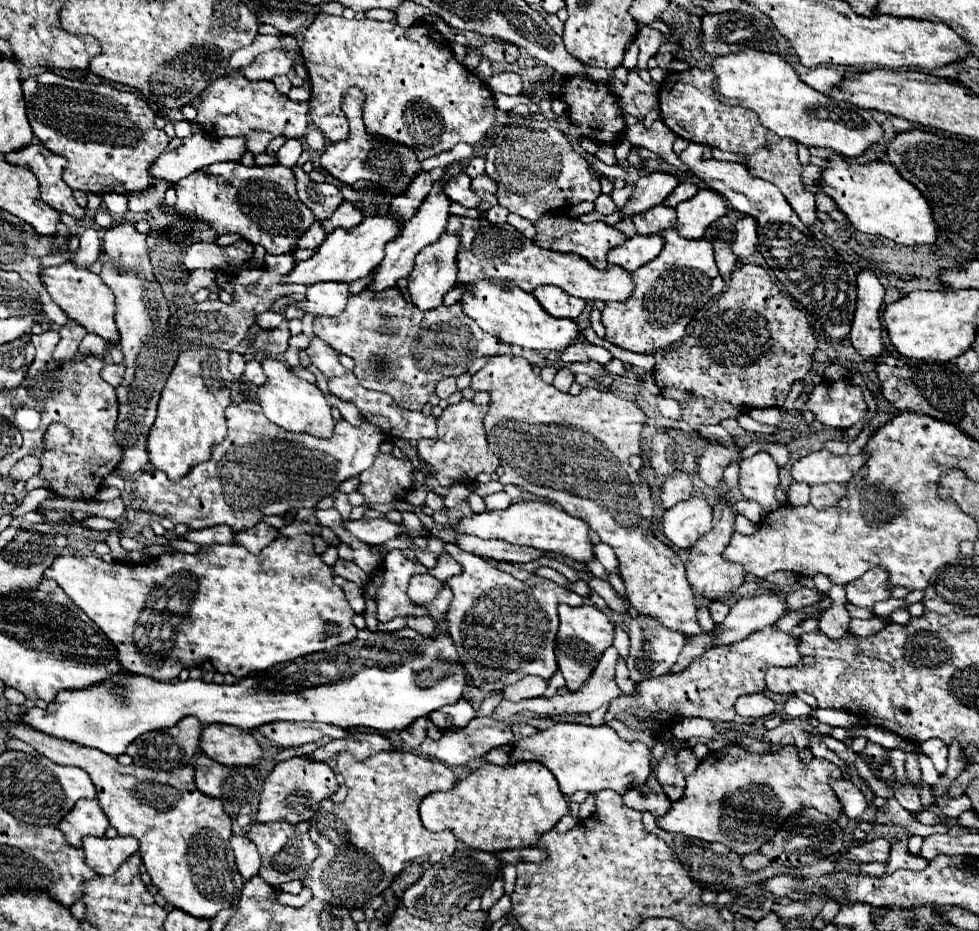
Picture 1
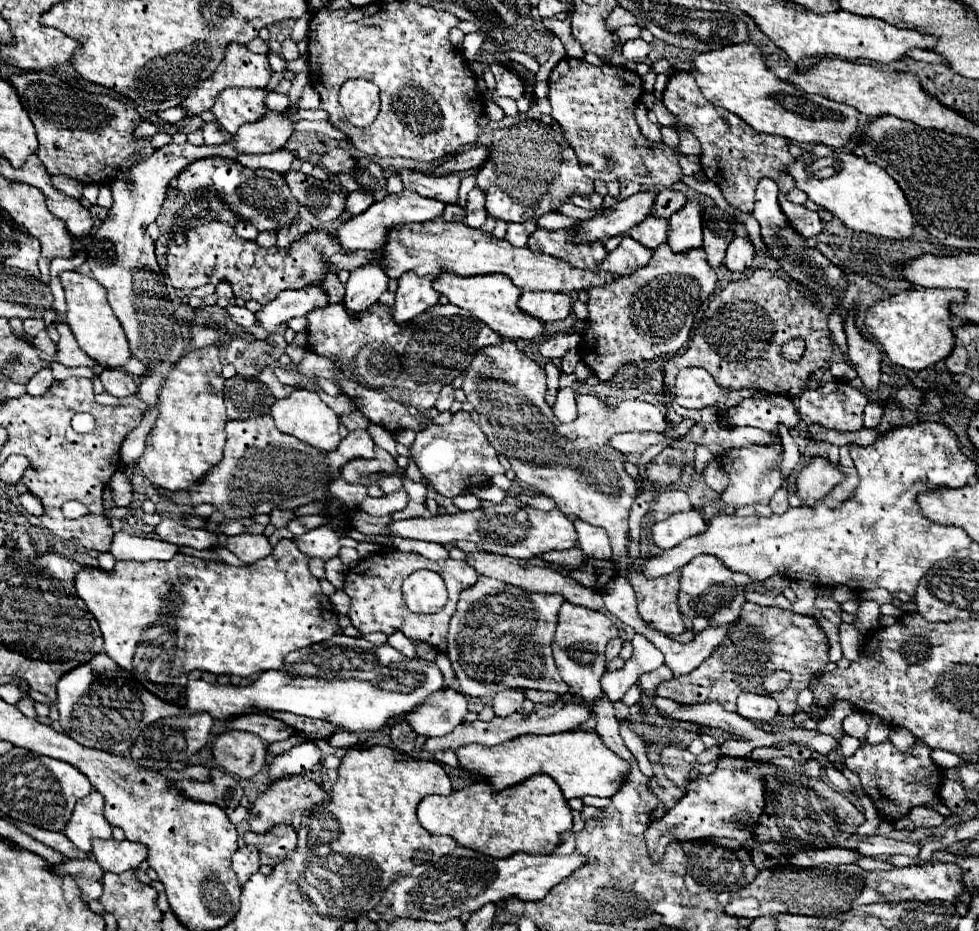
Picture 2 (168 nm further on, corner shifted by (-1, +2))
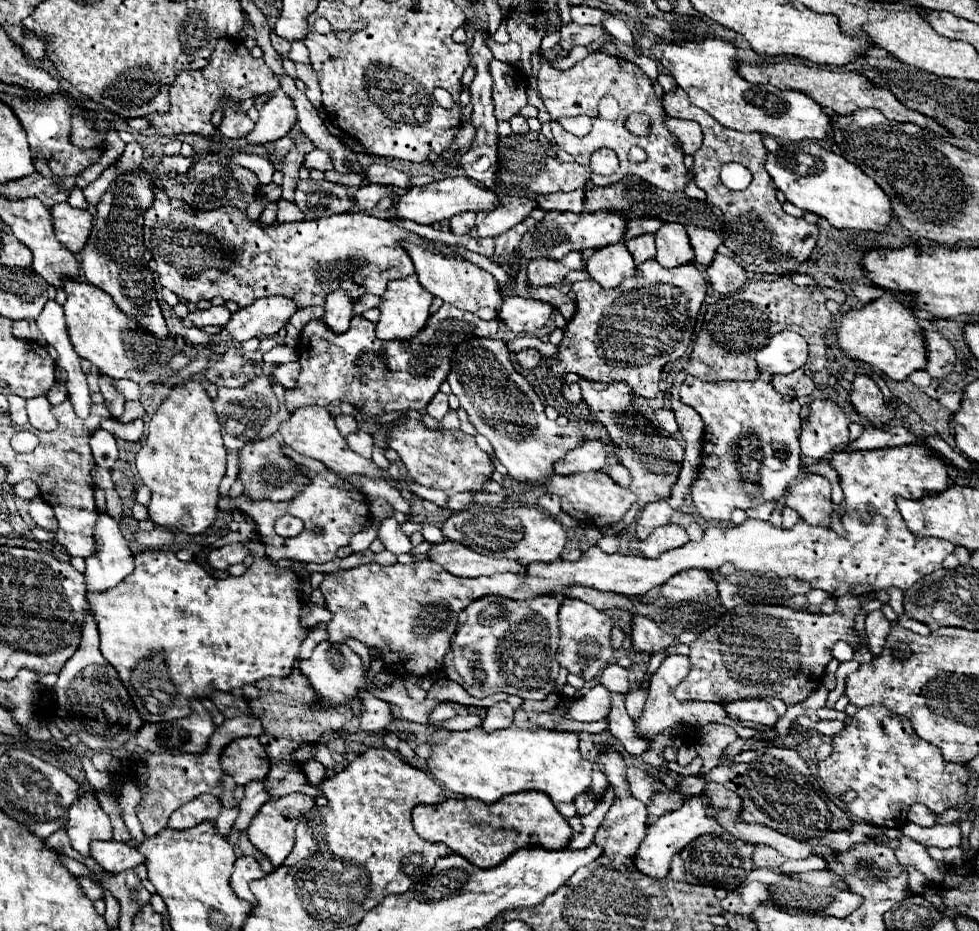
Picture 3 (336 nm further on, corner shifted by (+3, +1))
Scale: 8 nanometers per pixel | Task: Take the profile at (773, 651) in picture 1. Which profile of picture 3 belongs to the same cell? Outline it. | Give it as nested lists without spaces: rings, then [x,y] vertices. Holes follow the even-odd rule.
[[[854,595],[839,597],[837,611],[831,615],[815,615],[785,605],[749,605],[723,613],[713,627],[699,633],[691,643],[691,669],[675,687],[675,697],[679,701],[731,703],[771,693],[785,705],[805,701],[823,683],[825,667],[833,659],[833,645],[837,641],[845,641],[853,649],[861,645],[855,631],[860,600]]]

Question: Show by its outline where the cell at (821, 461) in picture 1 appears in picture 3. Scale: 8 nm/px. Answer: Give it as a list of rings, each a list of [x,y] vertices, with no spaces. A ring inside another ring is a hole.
[[[807,475],[801,483],[793,485],[785,495],[785,505],[795,509],[809,525],[831,527],[831,523],[827,523],[833,511],[831,485],[821,475]]]

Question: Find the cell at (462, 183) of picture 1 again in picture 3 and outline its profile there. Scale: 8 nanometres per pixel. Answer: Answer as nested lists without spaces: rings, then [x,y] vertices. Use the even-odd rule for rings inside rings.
[[[369,165],[365,171],[365,177],[369,179],[369,183],[379,183],[379,185],[397,185],[397,187],[407,187],[409,177],[397,169],[391,169],[387,165]]]

